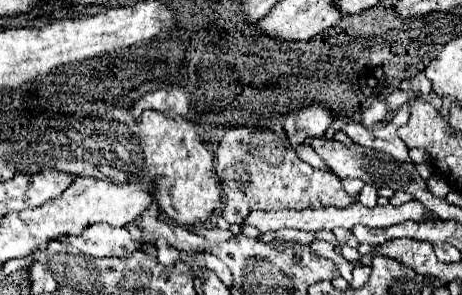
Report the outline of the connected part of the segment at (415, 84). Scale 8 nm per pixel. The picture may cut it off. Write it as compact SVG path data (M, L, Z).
M421 71L421 73L417 73L415 77L403 81L401 87L403 87L403 89L411 89L411 91L415 91L415 93L419 93L419 95L427 95L427 93L432 90L432 83L425 77L424 71Z

